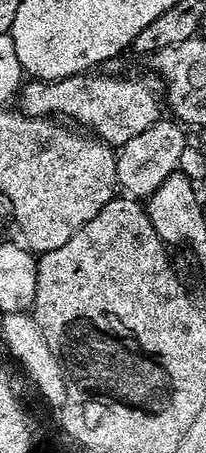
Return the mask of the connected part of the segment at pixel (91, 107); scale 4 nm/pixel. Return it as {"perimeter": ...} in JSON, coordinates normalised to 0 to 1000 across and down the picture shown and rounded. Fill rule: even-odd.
{"perimeter":[[[476,163],[335,168],[306,177],[150,174],[97,194],[102,245],[136,256],[354,269],[539,322],[612,318],[660,305],[660,296],[699,296],[699,287],[767,272],[767,245],[791,245],[796,230],[772,205],[767,212],[748,205],[738,188],[684,185],[670,177],[549,177],[534,168],[456,166]]]}

